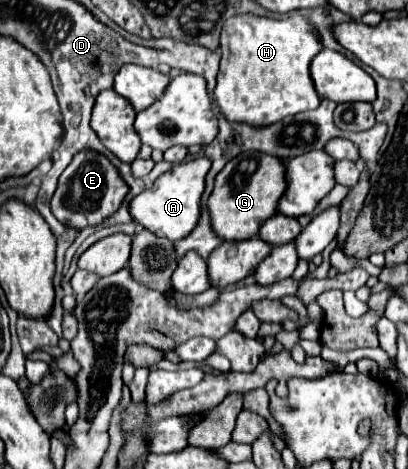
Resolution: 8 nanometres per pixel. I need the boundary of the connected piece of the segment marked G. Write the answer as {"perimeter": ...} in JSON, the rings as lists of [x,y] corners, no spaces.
{"perimeter":[[[245,151],[237,155],[217,173],[213,193],[207,201],[211,213],[211,227],[215,235],[225,243],[237,243],[255,237],[261,223],[275,215],[277,201],[283,195],[283,191],[285,167],[281,159],[257,151]]]}

